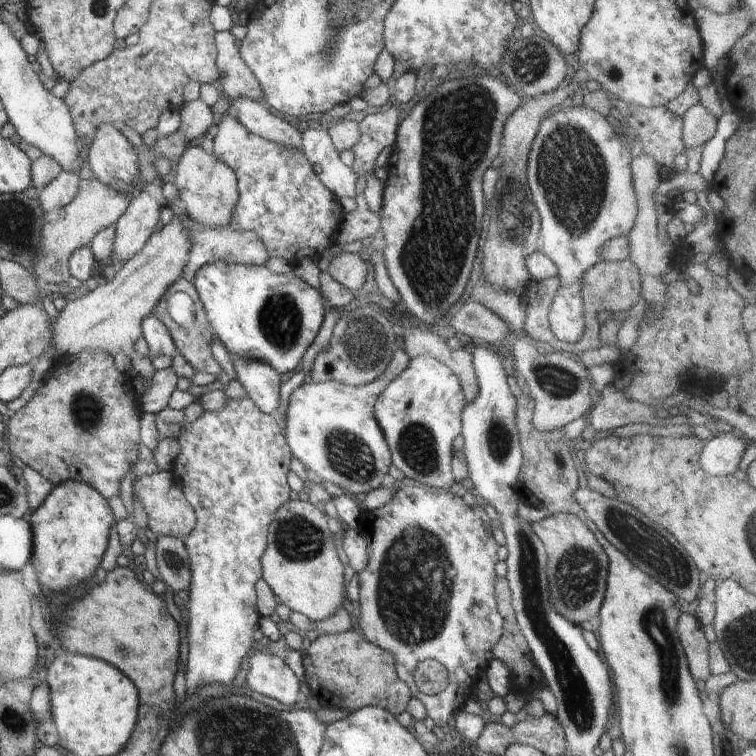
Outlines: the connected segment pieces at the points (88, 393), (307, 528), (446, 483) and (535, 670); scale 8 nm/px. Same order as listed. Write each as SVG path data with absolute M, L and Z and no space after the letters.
M81 352L74 356L58 354L52 361L49 377L45 378L43 385L24 407L10 415L7 440L11 453L53 485L65 480L85 481L106 500L119 496L120 482L139 459L138 443L141 442L140 401L132 380L132 376L121 374L116 369L113 357L103 352Z
M305 498L299 501L285 502L277 510L276 518L273 518L270 523L267 536L268 546L261 556L263 579L274 592L277 600L288 605L291 611L304 615L312 622L330 618L347 598L344 593L344 589L346 589L344 564L340 561L336 547L334 547L335 536L328 528L327 519L328 516L325 513L318 510Z
M431 356L410 359L408 366L380 393L374 405L374 414L384 438L388 440L392 464L402 470L410 480L447 490L455 482L452 476L452 442L461 434L461 414L465 407L464 393L458 378L439 360Z
M497 577L495 580L495 595L497 607L503 616L503 633L500 640L491 650L491 657L496 660L501 660L501 663L506 665L509 671L513 672L513 688L510 693L518 694L522 696L524 700L528 700L525 694L533 687L538 688L538 686L541 686L541 682L544 681L544 676L542 676L541 668L537 665L535 658L530 652L526 637L522 634L518 626L511 603L511 590L506 577Z

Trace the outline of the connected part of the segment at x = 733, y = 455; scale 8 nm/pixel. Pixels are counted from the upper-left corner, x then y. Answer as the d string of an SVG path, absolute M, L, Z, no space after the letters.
M718 433L705 442L699 458L701 467L712 476L732 475L747 445L742 437L733 433Z

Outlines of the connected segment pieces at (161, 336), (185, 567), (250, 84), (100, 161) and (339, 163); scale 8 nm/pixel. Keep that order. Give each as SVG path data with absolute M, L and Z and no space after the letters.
M153 314L148 315L142 321L141 327L143 328L143 337L149 348L148 357L157 358L162 355L174 358L178 355L168 329Z
M159 536L157 540L157 567L162 581L176 593L191 587L191 560L185 541Z
M218 31L215 33L215 47L217 48L216 64L220 73L218 85L222 95L231 99L233 102L236 102L239 99L249 98L250 100L266 105L263 90L261 89L258 80L256 80L254 73L242 60L239 53L238 43L234 37L232 37L232 33L230 33L230 31Z
M99 124L88 150L88 166L102 184L127 193L139 179L135 149L113 124Z
M314 127L304 131L301 137L301 151L322 184L338 199L355 198L359 176L340 159L339 150L336 150L327 131Z

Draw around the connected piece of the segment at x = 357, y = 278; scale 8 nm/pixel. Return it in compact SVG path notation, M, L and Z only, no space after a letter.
M340 253L328 268L330 276L353 293L360 292L366 280L366 263L356 253Z

